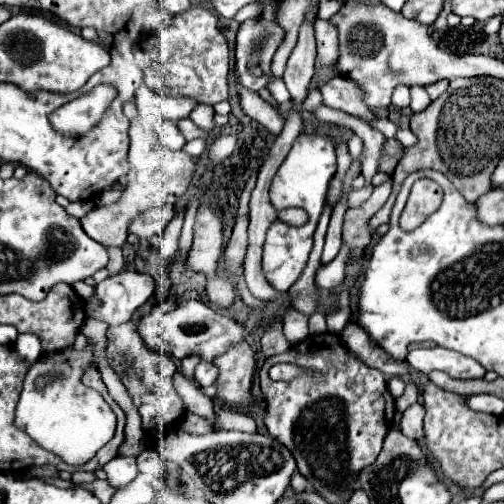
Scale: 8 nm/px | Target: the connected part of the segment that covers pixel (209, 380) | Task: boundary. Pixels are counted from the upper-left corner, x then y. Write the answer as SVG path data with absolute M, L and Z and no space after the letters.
M203 362L197 364L195 380L199 382L199 386L211 386L215 382L215 378L217 378L217 370L213 364L211 366L203 366Z

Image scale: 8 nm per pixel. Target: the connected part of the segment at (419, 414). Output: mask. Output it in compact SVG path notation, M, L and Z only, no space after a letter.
M413 404L403 412L401 430L407 438L423 440L423 416L425 416L425 410L421 404Z

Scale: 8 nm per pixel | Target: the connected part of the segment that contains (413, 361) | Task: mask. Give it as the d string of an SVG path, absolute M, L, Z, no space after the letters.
M431 348L431 350L411 350L407 354L407 362L423 372L429 374L433 370L441 370L447 372L451 378L461 378L461 380L469 380L469 378L483 378L485 376L485 368L469 358L463 356L459 352L451 352L451 350L443 350L443 348Z

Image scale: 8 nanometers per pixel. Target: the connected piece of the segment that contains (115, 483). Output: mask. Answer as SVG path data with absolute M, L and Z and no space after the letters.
M117 456L105 468L109 484L113 488L125 488L137 476L137 458L135 456Z

